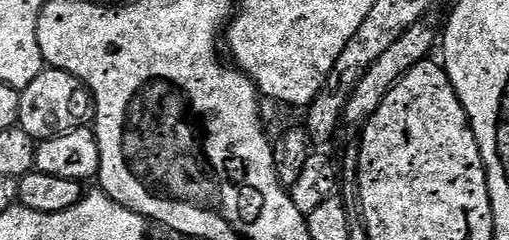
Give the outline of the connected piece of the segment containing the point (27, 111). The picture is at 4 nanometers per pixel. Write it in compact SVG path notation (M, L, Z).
M52 68L41 70L39 76L35 76L35 80L31 80L31 84L20 91L20 95L17 125L38 143L88 127L95 114L93 95L88 86L71 72Z

